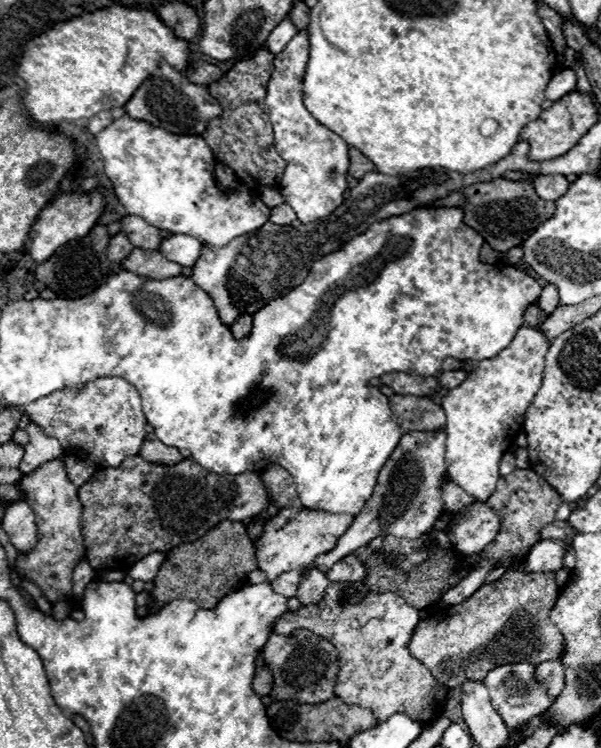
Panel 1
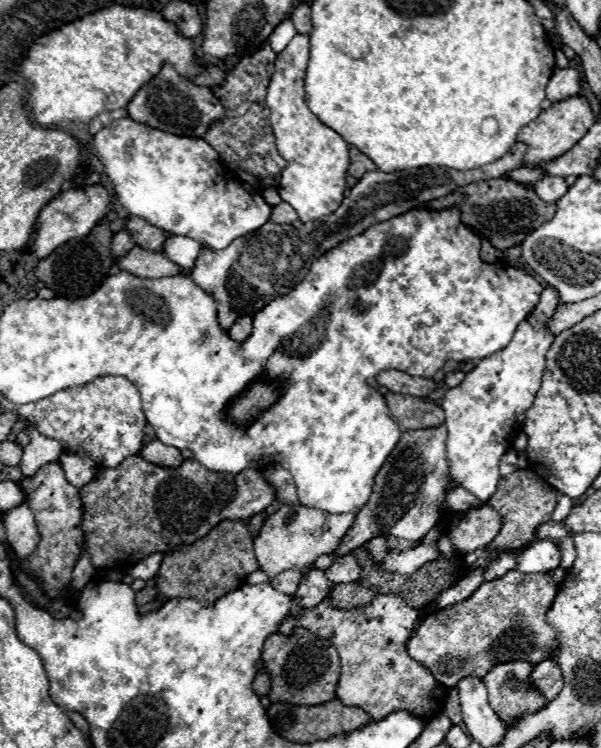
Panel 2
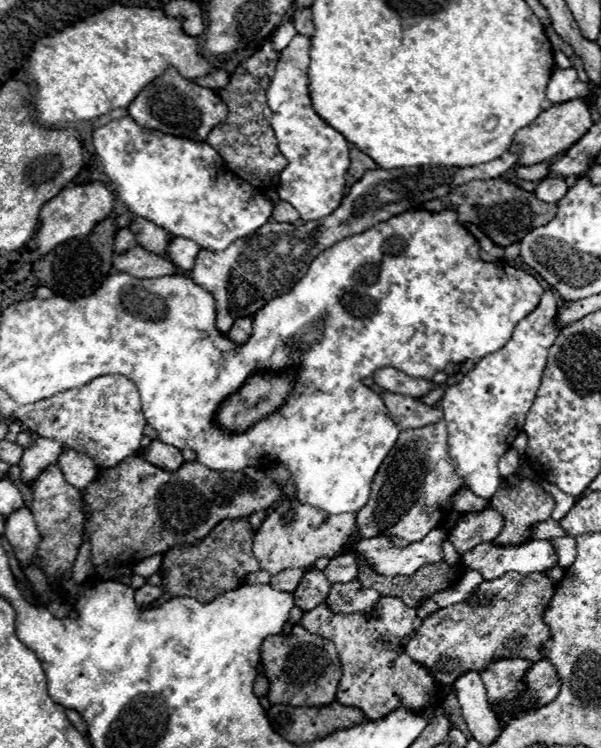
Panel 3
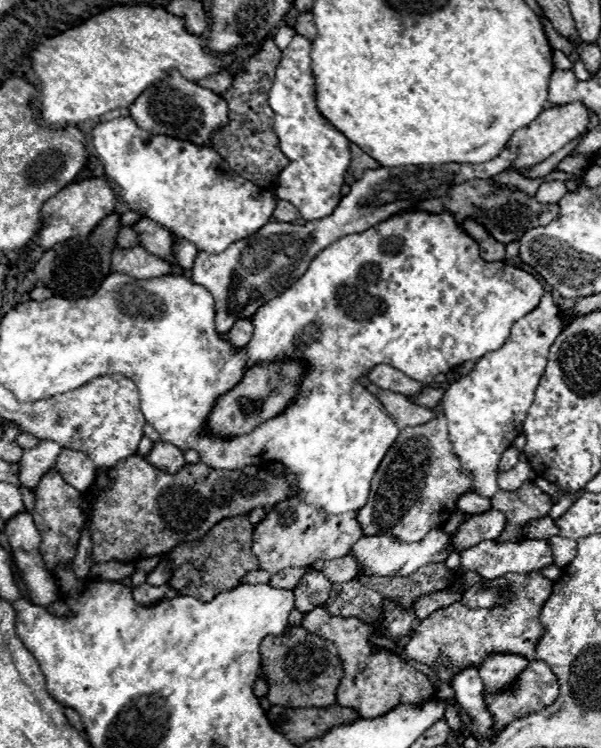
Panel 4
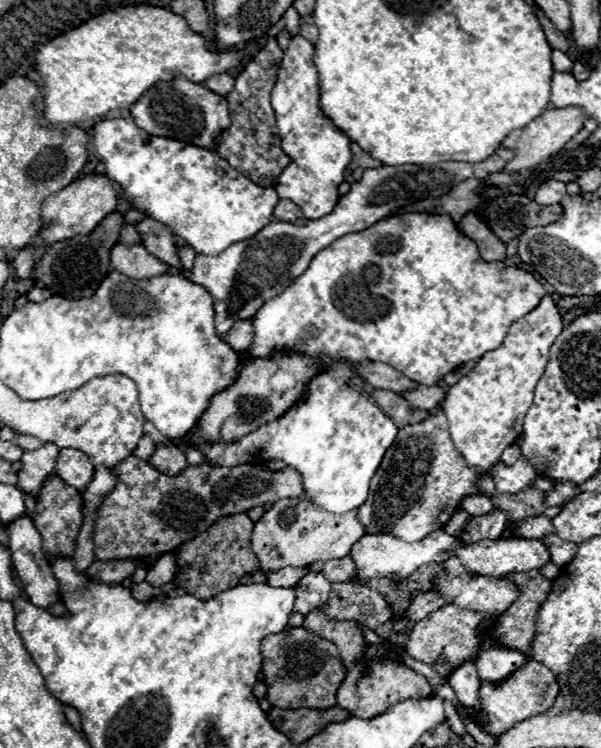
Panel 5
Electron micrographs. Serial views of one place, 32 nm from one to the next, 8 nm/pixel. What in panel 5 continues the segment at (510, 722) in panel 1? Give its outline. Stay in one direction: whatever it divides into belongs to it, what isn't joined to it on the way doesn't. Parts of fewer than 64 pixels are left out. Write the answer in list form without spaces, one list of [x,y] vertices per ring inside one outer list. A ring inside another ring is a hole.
[[[482,642],[480,650],[476,654],[476,660],[474,660],[480,678],[486,678],[490,682],[510,676],[524,662],[526,662],[526,656],[522,652],[504,648],[504,646],[496,646],[492,642]]]

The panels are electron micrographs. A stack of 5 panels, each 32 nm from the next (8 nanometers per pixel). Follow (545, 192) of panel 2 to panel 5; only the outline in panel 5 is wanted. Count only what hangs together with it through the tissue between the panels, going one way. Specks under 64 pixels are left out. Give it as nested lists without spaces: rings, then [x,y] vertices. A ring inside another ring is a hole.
[[[550,180],[538,188],[534,202],[538,202],[540,206],[552,206],[552,204],[560,204],[564,196],[566,196],[566,184],[558,180]]]

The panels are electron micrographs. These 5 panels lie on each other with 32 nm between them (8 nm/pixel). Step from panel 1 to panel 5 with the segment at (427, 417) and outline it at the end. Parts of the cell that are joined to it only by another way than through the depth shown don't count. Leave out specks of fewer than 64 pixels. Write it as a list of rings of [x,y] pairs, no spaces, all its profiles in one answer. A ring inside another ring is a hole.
[[[374,390],[370,396],[376,400],[378,408],[380,408],[384,414],[388,414],[388,418],[392,418],[392,420],[396,422],[398,428],[404,428],[404,426],[408,426],[408,424],[420,422],[420,420],[424,420],[424,418],[430,414],[428,410],[410,412],[406,400],[404,400],[400,394],[394,394],[394,392],[390,392],[390,390]]]

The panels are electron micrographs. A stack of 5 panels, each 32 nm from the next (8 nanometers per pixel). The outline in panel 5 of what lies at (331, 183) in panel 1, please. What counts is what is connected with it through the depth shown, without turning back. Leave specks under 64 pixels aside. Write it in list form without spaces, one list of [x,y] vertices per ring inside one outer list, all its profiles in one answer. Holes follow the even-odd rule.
[[[302,36],[292,38],[290,46],[284,50],[270,102],[276,112],[282,150],[292,160],[292,164],[278,178],[278,194],[280,198],[290,198],[294,204],[298,204],[306,218],[320,218],[332,212],[338,202],[338,184],[344,180],[342,174],[352,158],[352,140],[340,132],[320,108],[318,80],[318,70],[314,66],[314,46]]]

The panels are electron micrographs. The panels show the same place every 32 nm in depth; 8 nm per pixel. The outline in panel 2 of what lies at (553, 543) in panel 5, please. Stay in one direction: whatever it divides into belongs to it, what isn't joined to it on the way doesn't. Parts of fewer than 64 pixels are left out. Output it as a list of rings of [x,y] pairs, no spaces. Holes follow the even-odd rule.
[[[562,538],[556,540],[558,542],[558,550],[560,550],[560,566],[562,568],[572,568],[574,564],[574,556],[576,556],[576,548],[574,548],[574,540],[572,538]]]

